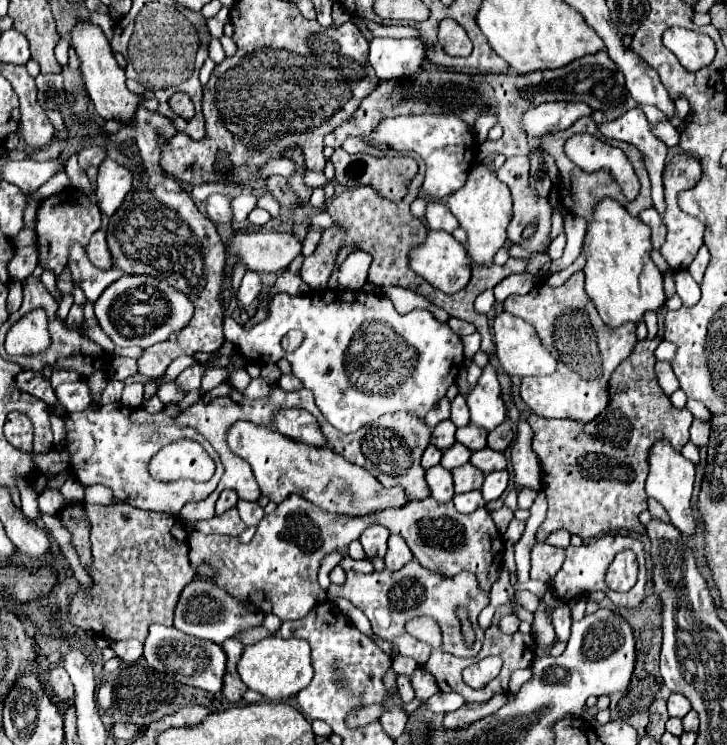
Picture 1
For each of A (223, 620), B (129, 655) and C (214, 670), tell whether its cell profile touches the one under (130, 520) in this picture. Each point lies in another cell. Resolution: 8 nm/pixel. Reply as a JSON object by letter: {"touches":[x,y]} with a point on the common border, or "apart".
{"A":{"touches":[178,600]},"B":{"touches":[125,639]},"C":{"touches":[156,623]}}

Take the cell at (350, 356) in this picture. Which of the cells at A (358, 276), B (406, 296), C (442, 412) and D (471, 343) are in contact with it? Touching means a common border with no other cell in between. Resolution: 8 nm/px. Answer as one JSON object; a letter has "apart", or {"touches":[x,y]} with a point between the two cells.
{"A":{"touches":[349,290]},"B":{"touches":[412,310]},"C":{"touches":[433,405]},"D":{"touches":[462,349]}}

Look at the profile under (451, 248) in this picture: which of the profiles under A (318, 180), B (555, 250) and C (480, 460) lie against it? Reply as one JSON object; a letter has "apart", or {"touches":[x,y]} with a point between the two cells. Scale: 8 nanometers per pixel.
{"A":"apart","B":"apart","C":"apart"}

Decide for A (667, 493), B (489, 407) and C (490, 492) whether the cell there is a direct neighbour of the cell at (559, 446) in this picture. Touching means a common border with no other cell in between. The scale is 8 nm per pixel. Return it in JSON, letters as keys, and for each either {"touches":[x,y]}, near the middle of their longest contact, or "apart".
{"A":{"touches":[655,442]},"B":"apart","C":"apart"}

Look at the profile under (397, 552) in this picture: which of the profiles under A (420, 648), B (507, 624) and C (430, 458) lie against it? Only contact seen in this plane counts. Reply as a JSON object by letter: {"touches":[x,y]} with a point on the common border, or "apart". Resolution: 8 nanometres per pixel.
{"A":{"touches":[401,567]},"B":"apart","C":"apart"}

